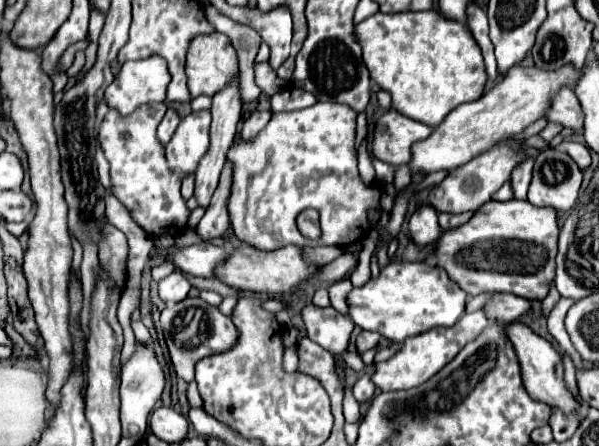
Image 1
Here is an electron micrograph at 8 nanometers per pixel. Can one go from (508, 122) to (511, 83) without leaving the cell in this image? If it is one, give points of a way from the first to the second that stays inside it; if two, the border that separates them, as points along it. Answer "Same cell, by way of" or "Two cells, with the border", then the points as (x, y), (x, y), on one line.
Same cell, by way of (506, 103)

